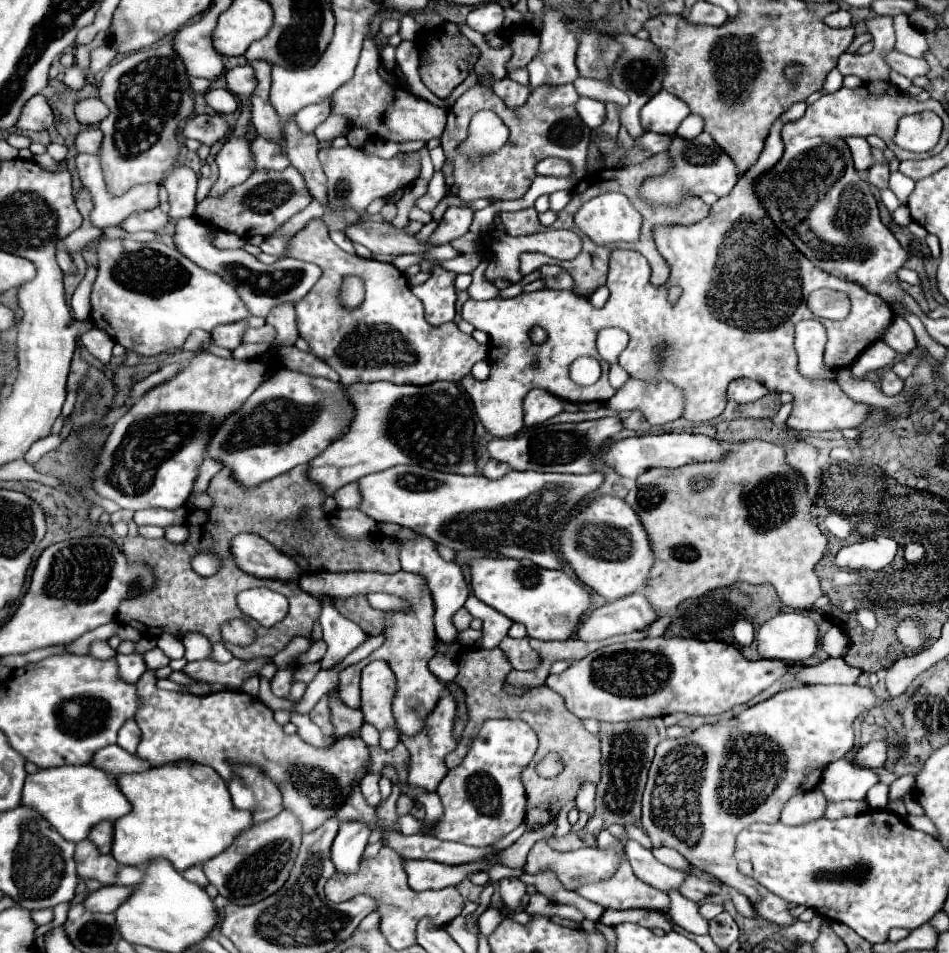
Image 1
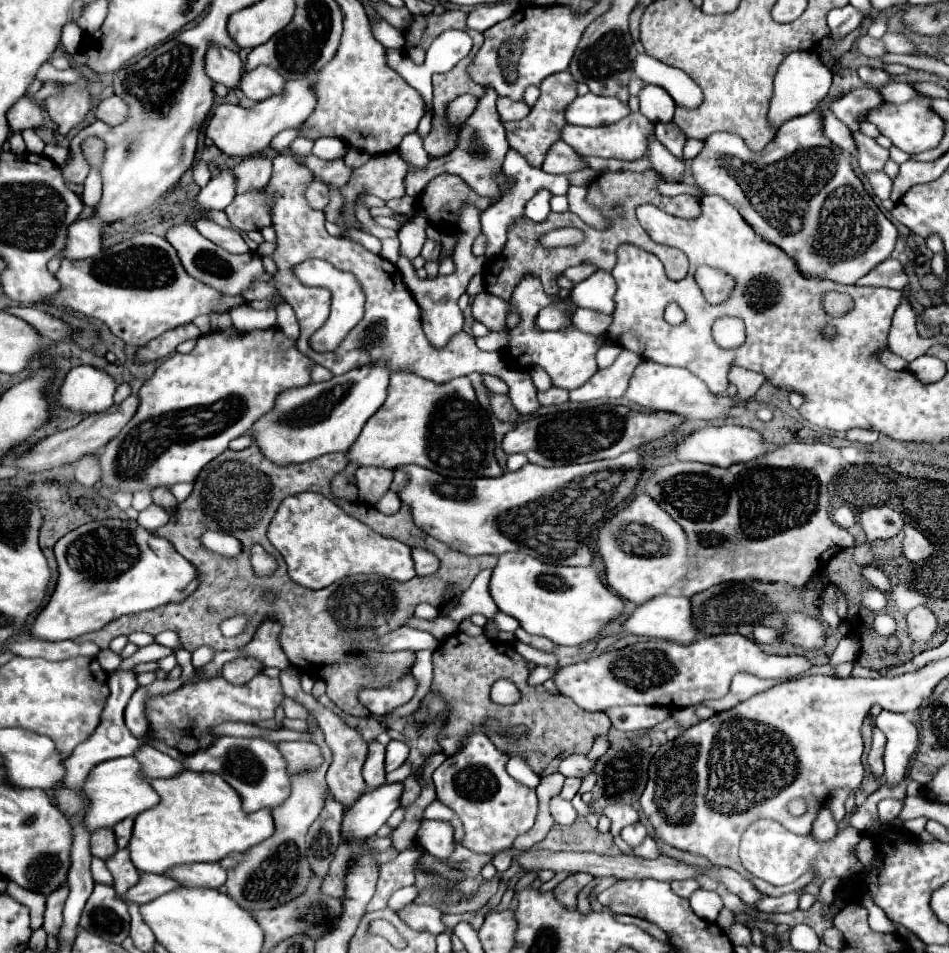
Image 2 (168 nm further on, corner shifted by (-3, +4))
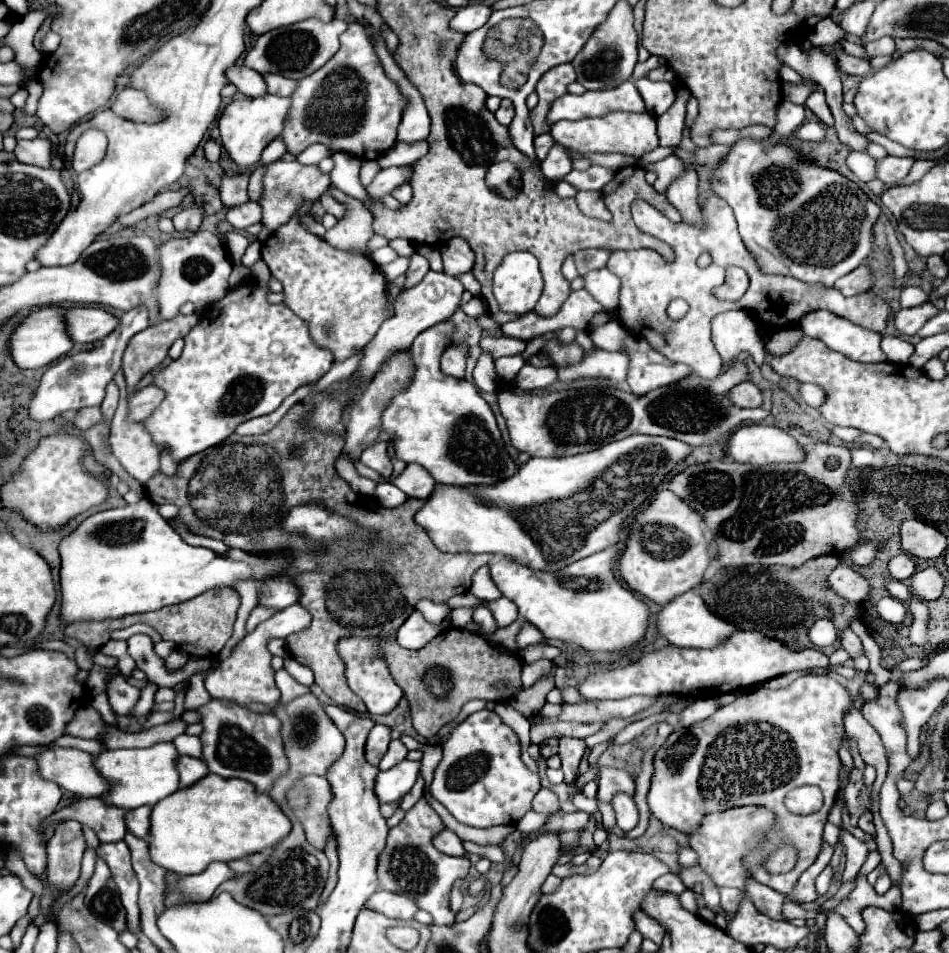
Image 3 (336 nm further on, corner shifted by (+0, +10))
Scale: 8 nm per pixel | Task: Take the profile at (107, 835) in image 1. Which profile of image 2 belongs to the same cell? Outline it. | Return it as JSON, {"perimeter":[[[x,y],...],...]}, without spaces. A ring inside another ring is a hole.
{"perimeter":[[[124,819],[122,823],[118,823],[112,831],[116,835],[116,843],[118,843],[118,849],[124,849],[130,841],[130,835],[132,835],[132,825],[134,825],[134,819]]]}

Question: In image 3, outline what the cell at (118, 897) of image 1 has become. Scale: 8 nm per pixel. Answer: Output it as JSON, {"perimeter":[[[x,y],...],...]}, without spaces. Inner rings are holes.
{"perimeter":[[[211,863],[203,873],[181,877],[177,885],[179,885],[179,891],[187,895],[191,901],[203,903],[211,899],[211,895],[223,881],[231,881],[235,877],[237,873],[231,871],[227,863]]]}

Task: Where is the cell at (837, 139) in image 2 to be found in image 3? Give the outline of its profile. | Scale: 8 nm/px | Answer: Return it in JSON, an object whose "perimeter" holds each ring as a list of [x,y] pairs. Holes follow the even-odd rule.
{"perimeter":[[[813,91],[807,101],[805,101],[805,107],[811,109],[825,125],[833,125],[833,117],[831,117],[831,111],[827,109],[827,103],[825,103],[825,97],[821,91]]]}

